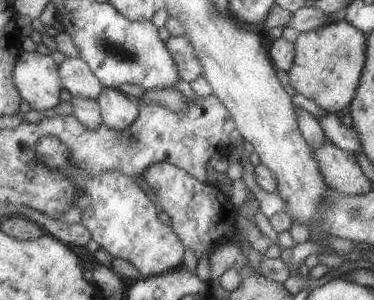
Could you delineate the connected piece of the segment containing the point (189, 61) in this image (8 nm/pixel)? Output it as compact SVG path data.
M171 36L164 44L175 62L181 80L191 83L197 76L202 75L202 67L193 46L185 36Z

